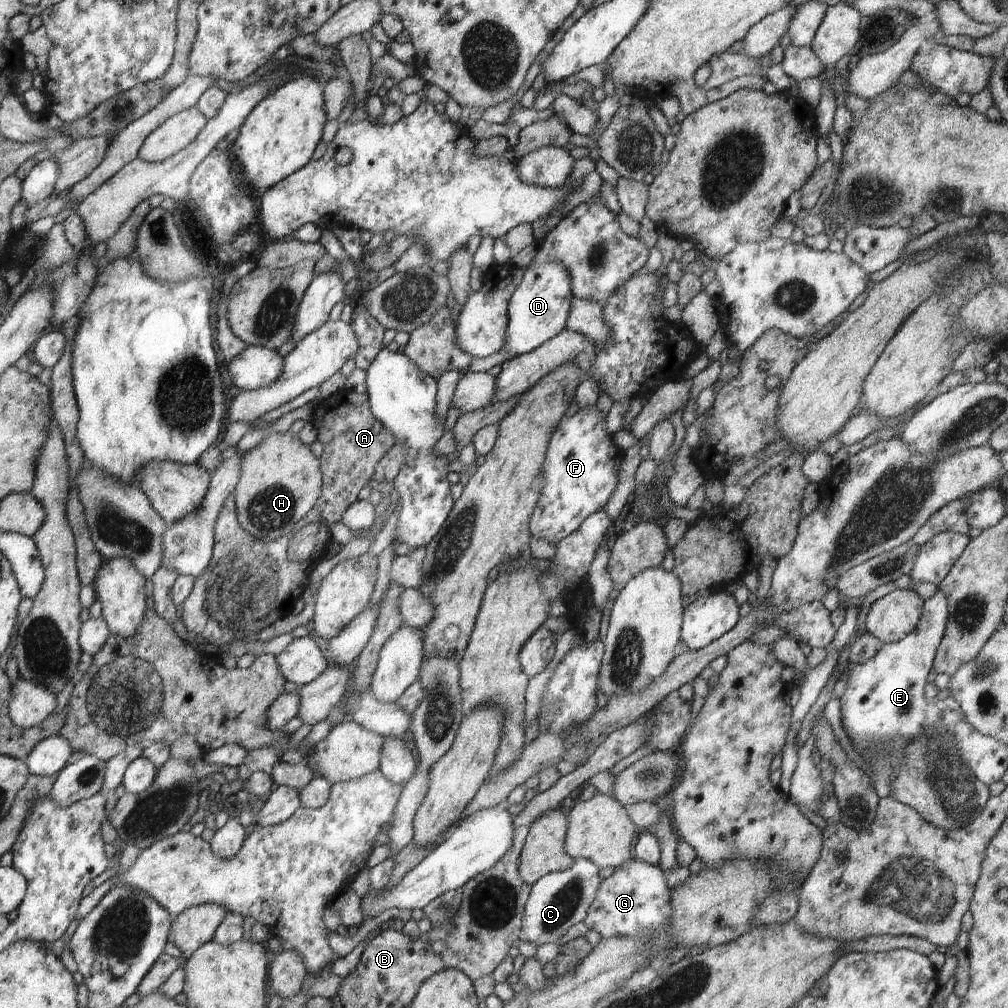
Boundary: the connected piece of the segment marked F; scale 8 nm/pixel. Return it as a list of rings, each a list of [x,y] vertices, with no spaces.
[[[597,407],[578,409],[574,416],[564,417],[552,434],[542,466],[540,498],[530,515],[529,528],[534,540],[546,540],[555,546],[578,530],[585,518],[604,511],[612,498],[624,449],[617,448],[613,435],[608,434],[606,417]]]

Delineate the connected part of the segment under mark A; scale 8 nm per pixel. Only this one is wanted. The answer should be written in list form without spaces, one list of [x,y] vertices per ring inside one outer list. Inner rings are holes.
[[[343,388],[337,394],[320,399],[311,416],[310,423],[316,428],[318,441],[323,446],[323,454],[319,457],[322,492],[316,508],[329,527],[340,522],[346,508],[359,500],[358,493],[373,478],[376,464],[394,446],[394,434],[374,418],[367,393],[356,393],[352,389]]]

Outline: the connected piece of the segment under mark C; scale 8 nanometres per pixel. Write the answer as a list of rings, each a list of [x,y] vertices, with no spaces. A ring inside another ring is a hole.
[[[586,858],[575,859],[574,866],[568,870],[546,874],[532,886],[522,917],[520,939],[534,944],[536,948],[550,942],[560,943],[565,934],[578,922],[584,922],[590,904],[594,902],[598,888],[602,884],[600,868]]]

